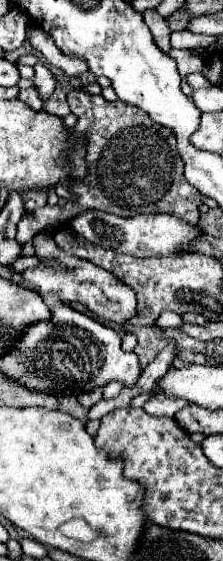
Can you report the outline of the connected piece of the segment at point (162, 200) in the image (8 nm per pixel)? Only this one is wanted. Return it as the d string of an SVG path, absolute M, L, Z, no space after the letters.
M70 90L68 104L72 114L78 118L76 126L72 128L70 142L74 146L82 138L86 146L88 174L68 184L68 192L74 196L74 200L66 202L64 206L46 204L44 208L36 208L32 212L34 218L22 216L16 234L18 244L30 242L34 232L38 232L40 222L44 228L54 228L56 224L62 224L80 210L84 212L88 208L116 216L168 212L188 224L198 224L198 206L204 204L206 198L184 180L184 164L180 164L176 138L172 136L170 128L156 124L144 110L136 106L124 106L120 100L106 102L102 96L94 96L82 90Z

